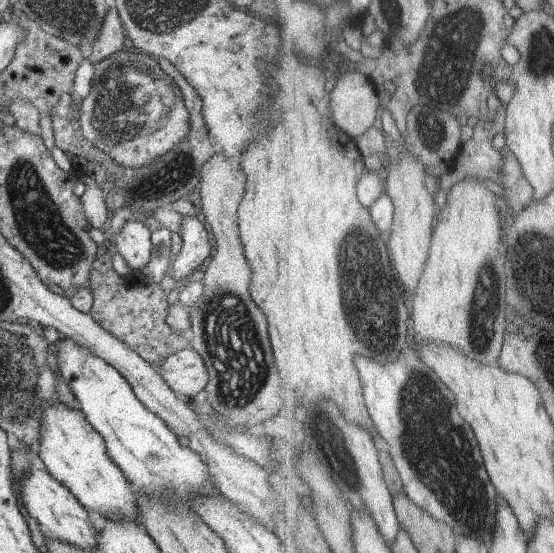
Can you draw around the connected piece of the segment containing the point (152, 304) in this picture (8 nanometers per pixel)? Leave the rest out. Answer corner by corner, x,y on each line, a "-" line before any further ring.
105,265
103,269
92,267
89,288
93,294
93,305
89,314
113,337
140,355
141,359
158,368
170,355
190,345
186,335
173,332
167,324
170,307
167,291
159,283
148,283
145,277
135,277
137,274
140,273
133,271
129,276
122,277
111,265

